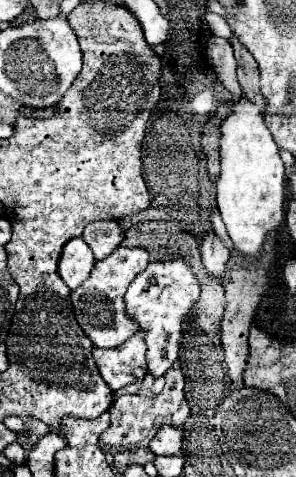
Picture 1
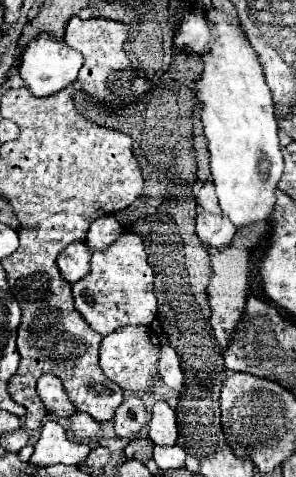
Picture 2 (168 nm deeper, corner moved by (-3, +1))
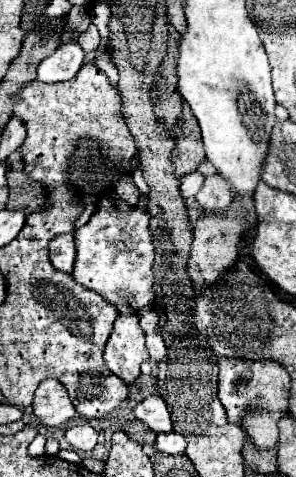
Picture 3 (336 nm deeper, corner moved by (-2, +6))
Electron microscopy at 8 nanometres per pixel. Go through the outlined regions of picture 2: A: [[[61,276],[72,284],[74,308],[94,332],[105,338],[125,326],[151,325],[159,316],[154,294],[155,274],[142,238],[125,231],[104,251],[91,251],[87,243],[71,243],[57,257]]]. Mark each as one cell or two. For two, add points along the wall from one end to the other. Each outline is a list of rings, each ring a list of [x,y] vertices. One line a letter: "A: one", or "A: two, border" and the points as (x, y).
A: two, border (92, 251), (90, 255), (90, 269), (72, 285)

